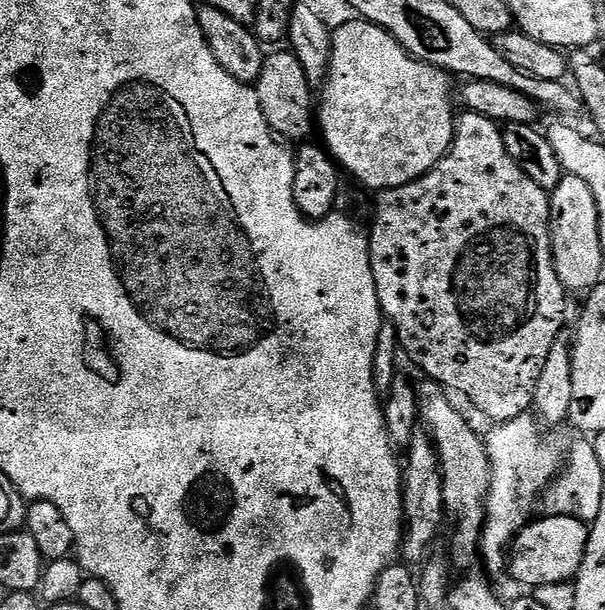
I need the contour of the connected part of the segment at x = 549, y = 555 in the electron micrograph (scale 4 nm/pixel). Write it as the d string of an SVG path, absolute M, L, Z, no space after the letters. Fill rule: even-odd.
M554 515L529 521L512 539L510 566L512 578L524 586L539 588L542 585L571 583L580 570L588 547L589 527L570 516Z

